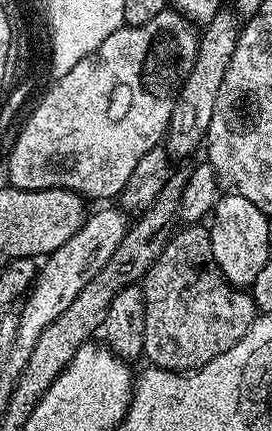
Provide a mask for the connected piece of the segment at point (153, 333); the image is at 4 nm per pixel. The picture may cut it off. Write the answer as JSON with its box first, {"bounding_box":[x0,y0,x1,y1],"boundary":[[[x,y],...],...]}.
{"bounding_box":[141,223,255,369],"boundary":[[[201,223],[185,225],[174,232],[159,259],[155,259],[155,263],[145,273],[141,294],[145,296],[144,356],[149,357],[150,366],[159,369],[201,369],[231,347],[235,347],[235,343],[239,343],[239,339],[247,335],[255,319],[252,296],[244,288],[229,284],[229,280],[221,274],[211,251],[208,228]]]}

